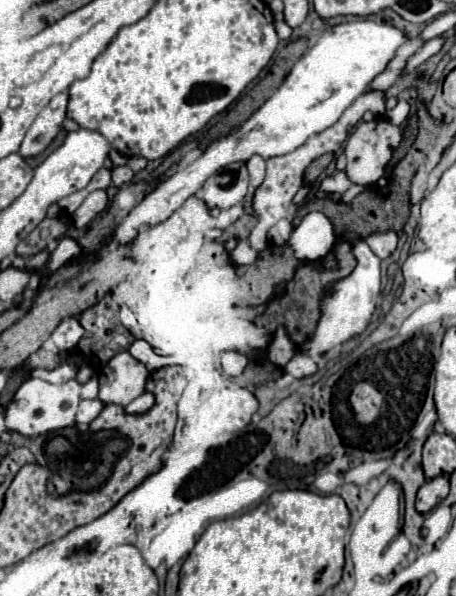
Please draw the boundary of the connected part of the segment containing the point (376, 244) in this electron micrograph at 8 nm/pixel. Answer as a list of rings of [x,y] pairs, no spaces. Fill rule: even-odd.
[[[388,230],[388,232],[380,232],[380,234],[368,236],[366,242],[368,242],[368,246],[374,250],[374,254],[378,258],[388,258],[396,250],[398,234],[394,230]]]

